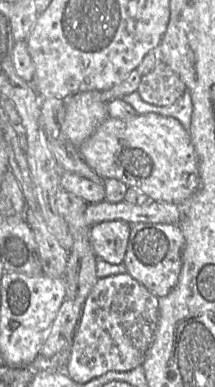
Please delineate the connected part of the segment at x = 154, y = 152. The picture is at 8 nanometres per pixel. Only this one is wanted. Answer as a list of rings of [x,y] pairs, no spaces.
[[[137,113],[127,120],[108,117],[78,150],[100,177],[117,179],[154,201],[179,204],[190,198],[199,186],[198,157],[190,133],[171,116]]]

